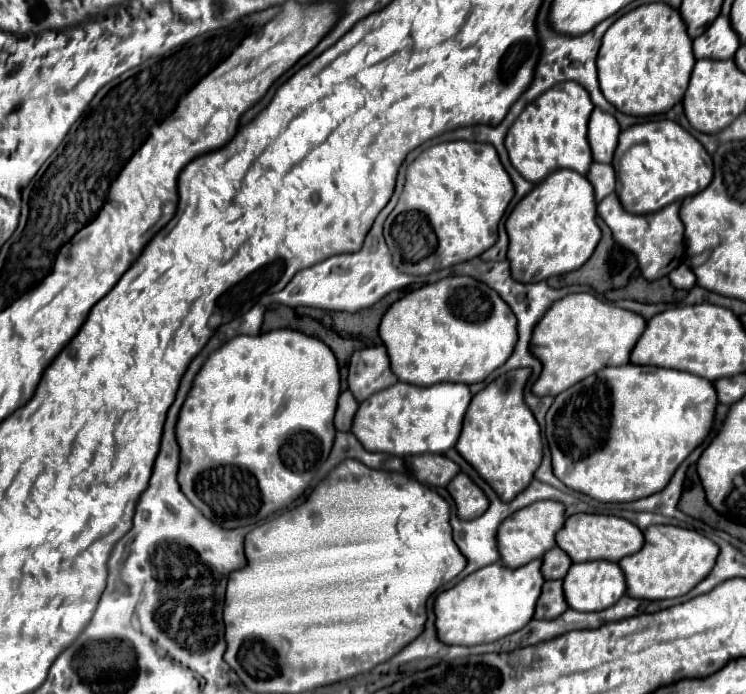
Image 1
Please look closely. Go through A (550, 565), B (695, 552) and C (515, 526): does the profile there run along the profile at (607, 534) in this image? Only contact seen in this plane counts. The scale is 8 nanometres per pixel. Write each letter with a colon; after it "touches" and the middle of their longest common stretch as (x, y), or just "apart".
A: touches (565, 552)
B: touches (635, 552)
C: touches (559, 530)

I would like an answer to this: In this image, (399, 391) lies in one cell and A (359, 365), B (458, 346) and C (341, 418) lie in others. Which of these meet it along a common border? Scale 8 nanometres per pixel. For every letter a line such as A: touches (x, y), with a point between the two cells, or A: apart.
A: touches (377, 392)
B: touches (433, 384)
C: touches (353, 416)

